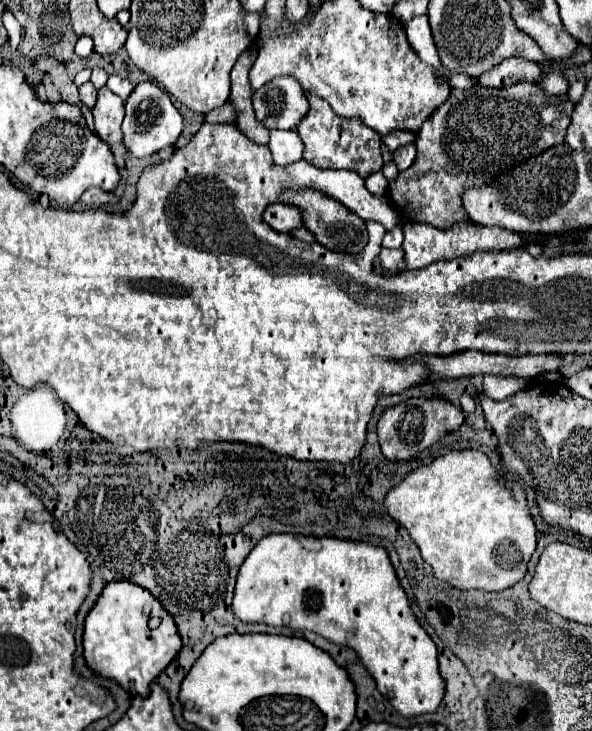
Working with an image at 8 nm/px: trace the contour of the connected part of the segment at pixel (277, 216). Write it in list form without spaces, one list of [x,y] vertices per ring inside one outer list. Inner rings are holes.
[[[272,203],[268,211],[264,211],[264,221],[278,231],[290,231],[302,227],[302,213],[298,211],[298,207]]]

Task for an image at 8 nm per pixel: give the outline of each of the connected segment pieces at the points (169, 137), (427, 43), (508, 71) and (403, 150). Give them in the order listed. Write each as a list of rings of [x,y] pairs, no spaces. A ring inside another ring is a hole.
[[[152,81],[136,85],[136,89],[126,99],[126,117],[122,123],[122,133],[124,145],[134,157],[148,157],[168,145],[174,145],[182,133],[182,127],[184,127],[182,115],[172,105],[170,95]]]
[[[422,15],[422,17],[412,19],[410,23],[404,25],[404,31],[406,31],[408,43],[410,43],[412,49],[418,53],[418,57],[420,57],[424,63],[428,63],[428,65],[434,69],[434,73],[436,73],[438,67],[440,67],[440,57],[438,57],[438,51],[436,51],[434,41],[432,41],[428,17]]]
[[[506,59],[496,69],[490,69],[488,73],[482,73],[476,77],[476,83],[480,87],[508,87],[520,81],[538,81],[542,77],[542,67],[526,61],[526,59]]]
[[[408,143],[408,145],[404,145],[404,147],[400,147],[400,149],[394,151],[394,163],[396,163],[398,171],[408,169],[414,163],[414,159],[416,159],[416,147],[414,147],[414,143]]]

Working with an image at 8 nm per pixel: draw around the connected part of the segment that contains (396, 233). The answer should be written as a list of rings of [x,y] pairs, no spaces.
[[[402,221],[384,235],[384,241],[382,241],[382,247],[388,247],[388,249],[400,249],[402,247]]]

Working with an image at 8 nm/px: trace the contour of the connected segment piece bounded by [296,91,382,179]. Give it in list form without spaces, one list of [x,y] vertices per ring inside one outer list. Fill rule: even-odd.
[[[304,91],[304,95],[308,99],[310,109],[298,123],[296,131],[304,143],[304,159],[308,163],[318,169],[350,169],[356,171],[362,179],[382,169],[382,139],[374,129],[366,127],[358,119],[344,119],[334,115],[330,105],[314,93]]]

